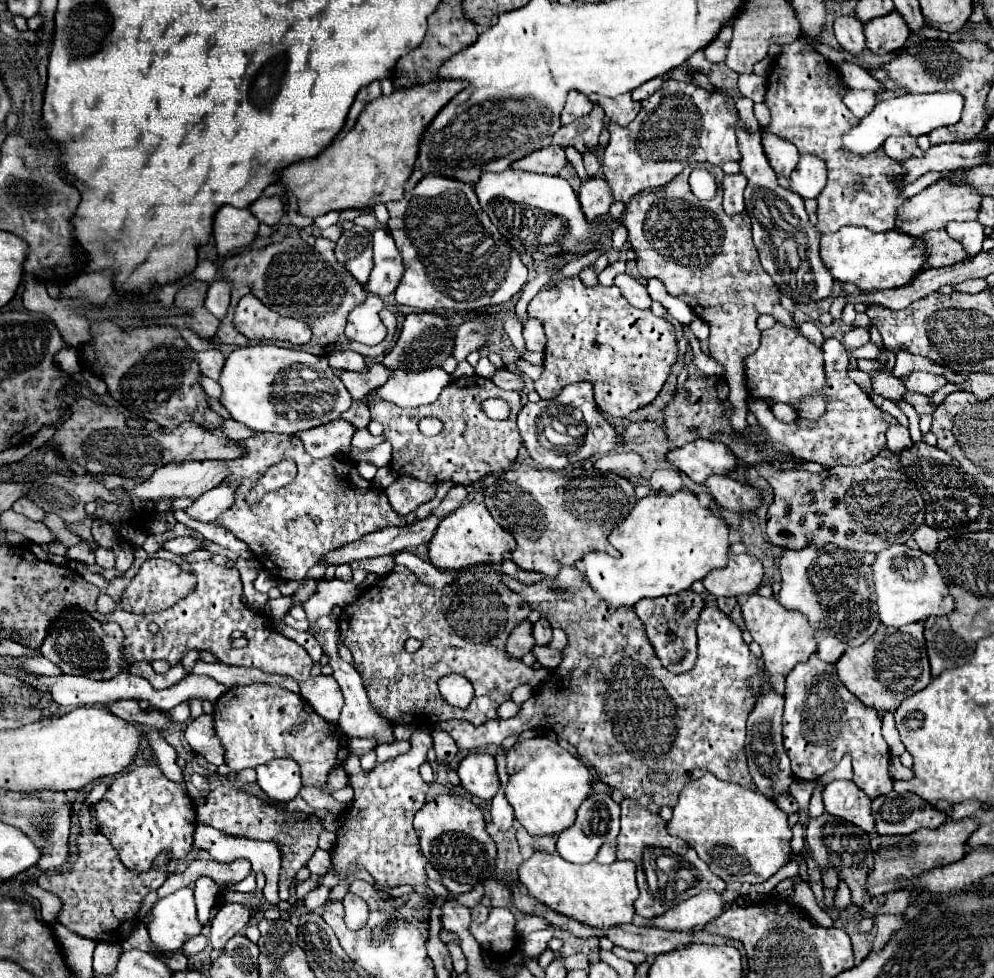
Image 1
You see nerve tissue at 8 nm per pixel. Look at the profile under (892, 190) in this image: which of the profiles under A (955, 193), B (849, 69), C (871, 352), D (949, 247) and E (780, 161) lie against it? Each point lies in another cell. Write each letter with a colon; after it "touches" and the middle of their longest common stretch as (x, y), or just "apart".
A: touches (895, 214)
B: touches (841, 77)
C: apart
D: apart
E: touches (784, 139)

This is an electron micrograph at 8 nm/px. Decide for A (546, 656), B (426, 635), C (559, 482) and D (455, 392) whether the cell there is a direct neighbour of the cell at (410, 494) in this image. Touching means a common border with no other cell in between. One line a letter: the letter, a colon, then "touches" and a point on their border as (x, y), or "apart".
A: apart
B: apart
C: apart
D: touches (419, 478)

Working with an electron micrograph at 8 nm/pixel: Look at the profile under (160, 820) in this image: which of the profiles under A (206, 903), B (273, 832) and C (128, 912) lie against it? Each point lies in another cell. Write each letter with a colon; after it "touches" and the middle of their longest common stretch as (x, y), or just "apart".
A: apart
B: touches (195, 814)
C: touches (117, 851)

